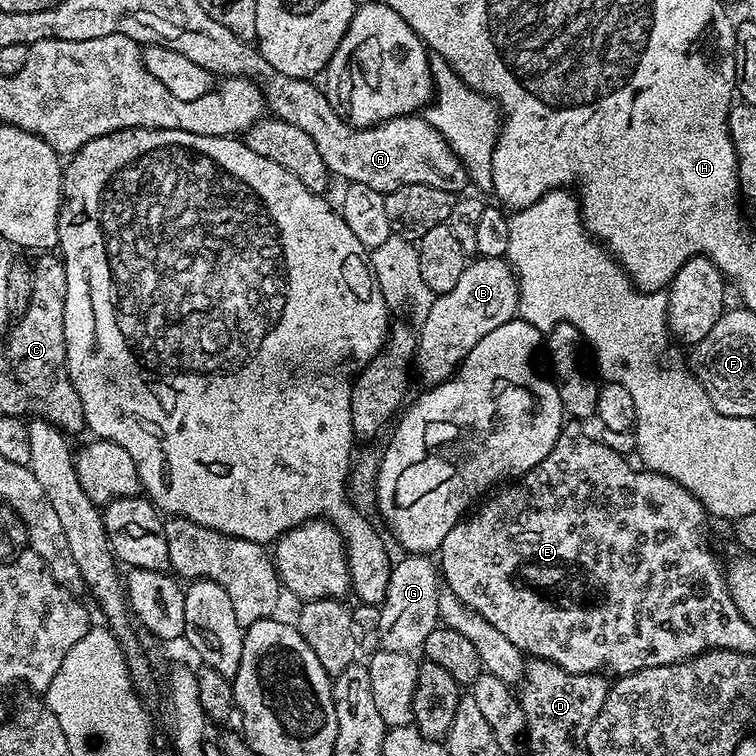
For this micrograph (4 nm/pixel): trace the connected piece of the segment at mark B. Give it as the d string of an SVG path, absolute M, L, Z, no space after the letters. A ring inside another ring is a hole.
M476 258L465 263L458 286L435 297L429 312L418 328L418 364L428 386L449 380L460 363L502 322L517 319L520 307L520 286L511 264L504 258Z

